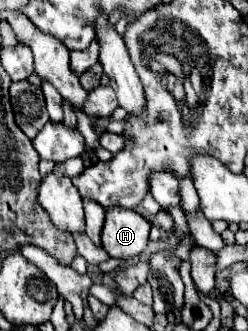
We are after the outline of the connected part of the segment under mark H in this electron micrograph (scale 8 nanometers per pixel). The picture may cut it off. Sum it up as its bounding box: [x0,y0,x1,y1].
[102,208,150,260]

